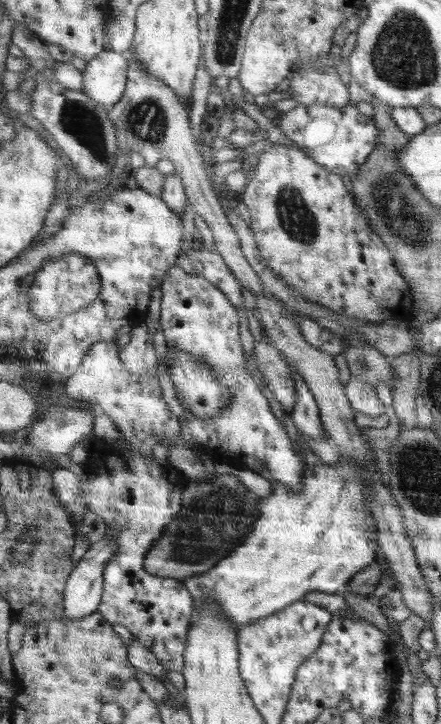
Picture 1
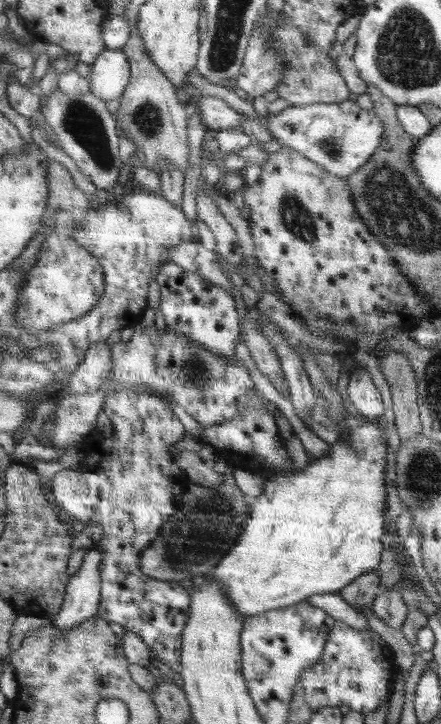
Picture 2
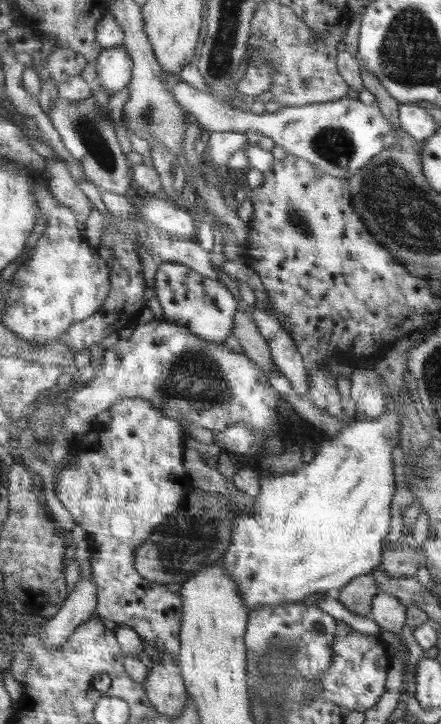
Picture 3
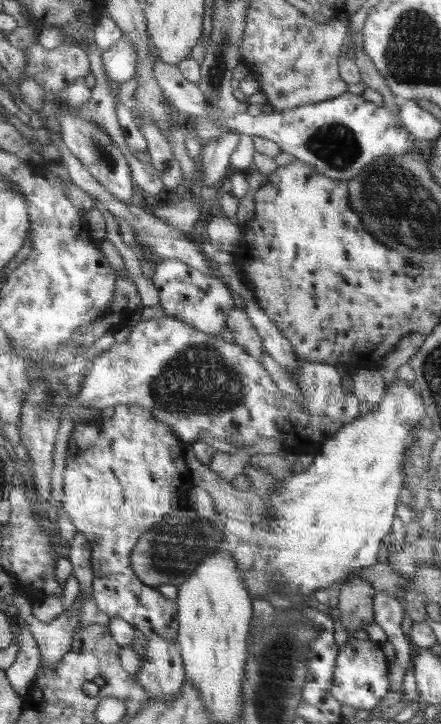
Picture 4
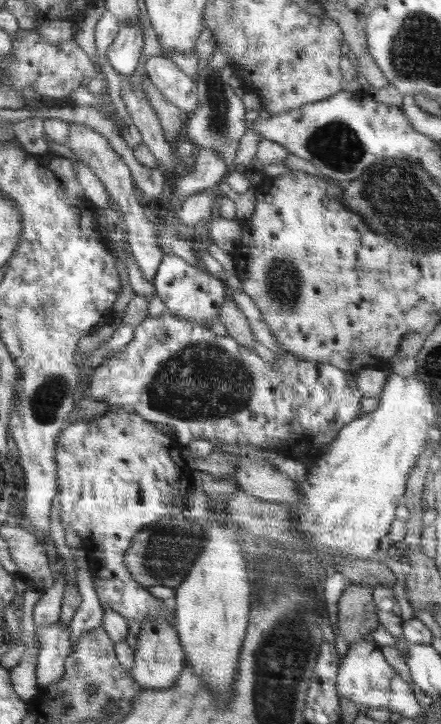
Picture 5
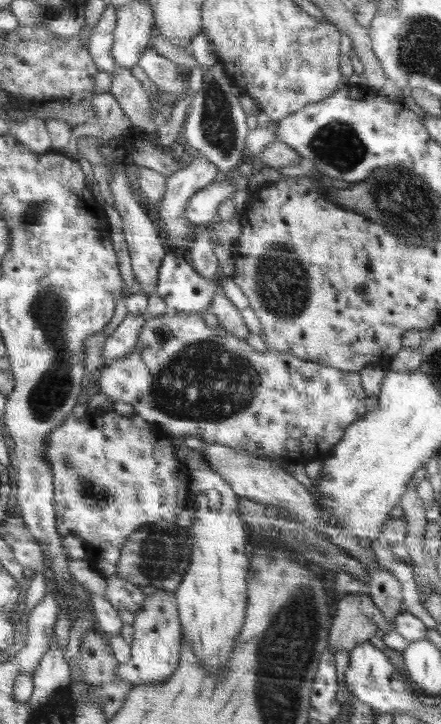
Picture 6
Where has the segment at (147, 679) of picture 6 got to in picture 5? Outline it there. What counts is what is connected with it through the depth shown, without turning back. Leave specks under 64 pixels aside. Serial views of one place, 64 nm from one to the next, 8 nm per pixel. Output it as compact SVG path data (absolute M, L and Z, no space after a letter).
M153 618L141 624L141 632L137 636L137 652L135 652L135 666L129 670L131 676L145 686L147 690L159 690L159 688L171 688L177 684L179 676L187 668L187 654L181 646L181 636L177 624L163 620L163 618Z

